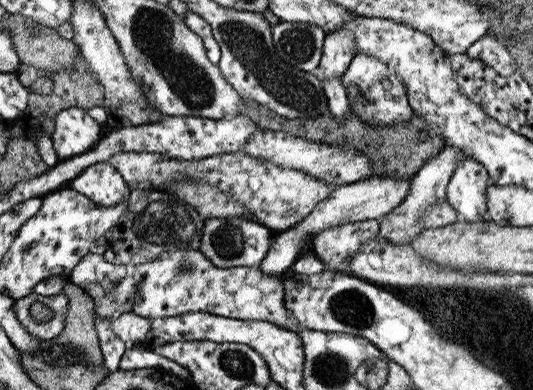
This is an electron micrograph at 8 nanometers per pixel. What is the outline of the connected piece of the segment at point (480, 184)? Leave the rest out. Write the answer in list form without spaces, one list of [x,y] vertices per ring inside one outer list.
[[[465,157],[457,163],[446,186],[446,199],[457,211],[458,220],[491,220],[486,203],[486,188],[490,184],[486,168],[472,157]]]

